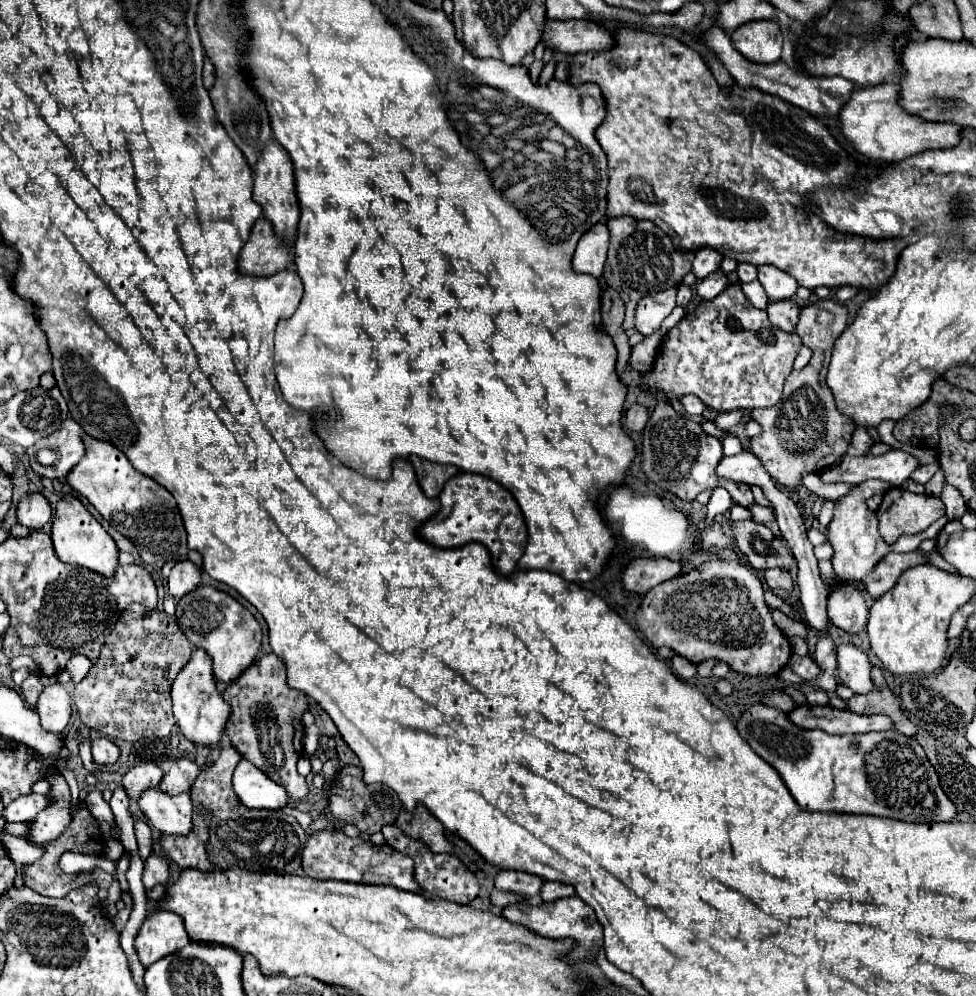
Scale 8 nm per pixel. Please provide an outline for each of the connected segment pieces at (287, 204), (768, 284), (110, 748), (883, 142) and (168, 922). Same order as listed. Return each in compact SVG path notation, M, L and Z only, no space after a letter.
M274 138L270 140L270 144L266 144L266 152L262 152L262 156L258 158L258 164L254 166L252 198L262 206L264 216L274 224L276 234L290 240L290 244L294 244L296 226L300 220L300 208L298 208L298 196L296 196L296 184L294 184L294 164L288 152Z
M770 264L766 266L758 266L758 280L762 284L762 288L766 290L770 300L786 300L792 298L796 294L798 284L794 282L794 278L778 268L772 268Z
M100 736L92 740L92 756L98 766L108 766L108 764L116 764L116 760L120 758L120 750L112 740Z
M884 82L870 88L856 88L850 96L850 100L840 110L840 124L844 138L866 158L872 160L884 160L884 162L898 162L902 158L920 154L924 150L934 148L950 148L952 144L958 144L960 126L956 124L936 124L928 122L924 118L912 116L904 112L896 100L898 100L900 86L894 82Z
M152 910L136 936L138 960L148 968L154 960L180 952L188 942L184 924L174 912Z

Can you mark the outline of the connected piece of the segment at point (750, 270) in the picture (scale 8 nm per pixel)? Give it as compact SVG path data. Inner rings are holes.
M740 262L736 268L736 276L740 282L752 282L752 280L756 280L756 266Z

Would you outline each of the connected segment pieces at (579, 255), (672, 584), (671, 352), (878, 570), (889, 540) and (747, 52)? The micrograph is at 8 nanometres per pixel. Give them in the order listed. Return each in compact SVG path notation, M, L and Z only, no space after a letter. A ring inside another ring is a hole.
M606 222L594 224L578 242L572 266L576 272L592 274L596 278L602 276L602 268L606 262L606 252L610 244L610 230Z
M712 554L710 560L704 564L704 578L702 578L702 566L700 566L684 576L676 576L652 588L642 600L636 622L654 648L668 646L678 656L684 656L694 664L706 658L716 658L726 662L738 674L770 676L780 672L792 656L790 640L776 626L776 622L770 616L768 604L764 602L764 588L760 580L744 564L736 560L724 560L716 554Z
M740 282L730 284L722 296L714 300L702 300L694 312L682 318L664 338L660 356L656 358L654 370L642 376L644 388L654 396L654 388L662 388L666 396L698 396L706 408L714 412L730 412L730 410L754 410L774 406L782 398L784 378L792 372L794 358L802 346L802 340L796 332L782 332L782 328L770 324L766 312L754 308L750 300L744 296Z
M920 552L908 554L888 554L880 560L880 564L864 578L864 586L872 598L880 598L882 594L890 592L898 582L898 576L914 566L928 564L928 560Z
M890 488L884 494L878 516L878 532L886 544L894 544L902 534L924 532L944 516L944 504L930 494L912 494L904 488Z
M772 20L742 24L730 34L730 38L734 48L750 62L774 64L780 60L784 38L780 26Z

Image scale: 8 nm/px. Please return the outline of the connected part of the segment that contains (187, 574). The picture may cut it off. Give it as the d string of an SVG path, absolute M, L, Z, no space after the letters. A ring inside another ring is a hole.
M190 560L176 564L168 576L168 594L182 598L200 584L200 574L202 570Z

